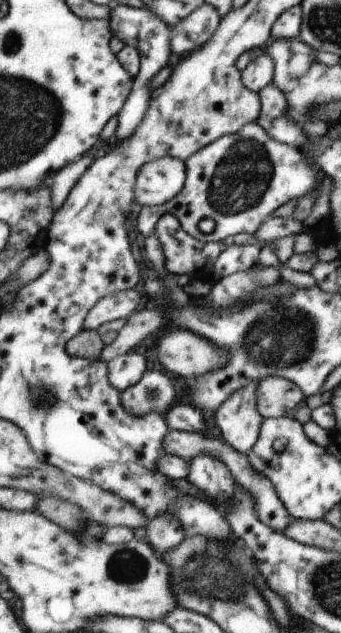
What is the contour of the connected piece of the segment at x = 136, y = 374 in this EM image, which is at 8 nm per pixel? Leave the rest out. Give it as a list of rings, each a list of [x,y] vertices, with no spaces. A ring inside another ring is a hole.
[[[130,351],[108,363],[108,378],[113,387],[125,392],[144,378],[147,368],[145,356]]]

